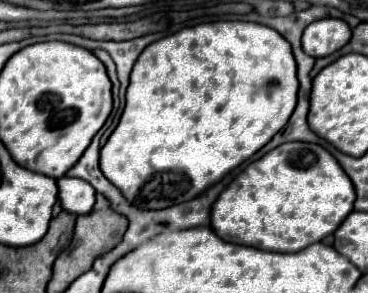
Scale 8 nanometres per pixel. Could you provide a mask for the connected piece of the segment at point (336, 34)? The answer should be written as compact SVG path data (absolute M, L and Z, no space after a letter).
M319 19L303 31L303 49L311 57L327 57L351 39L351 29L343 19Z

